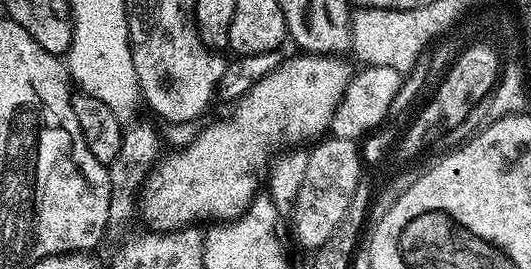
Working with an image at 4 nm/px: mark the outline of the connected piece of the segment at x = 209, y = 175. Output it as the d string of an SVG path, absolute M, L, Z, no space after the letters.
M305 52L297 56L299 58L287 57L274 71L252 84L250 90L233 103L234 111L227 118L211 126L203 125L191 142L171 149L174 151L150 170L140 189L140 208L142 204L142 218L151 226L151 231L175 232L198 224L194 222L226 224L243 217L251 209L254 193L261 186L263 189L268 167L279 153L277 150L281 146L298 148L301 142L313 143L329 131L332 116L350 83L352 69L342 56Z

